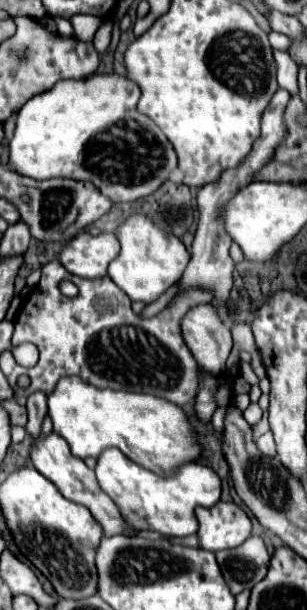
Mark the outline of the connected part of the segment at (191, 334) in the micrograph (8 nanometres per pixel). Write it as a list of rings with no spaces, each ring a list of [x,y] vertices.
[[[200,304],[196,308],[192,308],[186,318],[182,320],[182,336],[192,352],[192,356],[196,358],[196,362],[208,370],[214,376],[220,376],[226,372],[226,360],[230,356],[232,350],[232,334],[230,330],[222,324],[222,320],[218,318],[216,310],[210,304]]]

